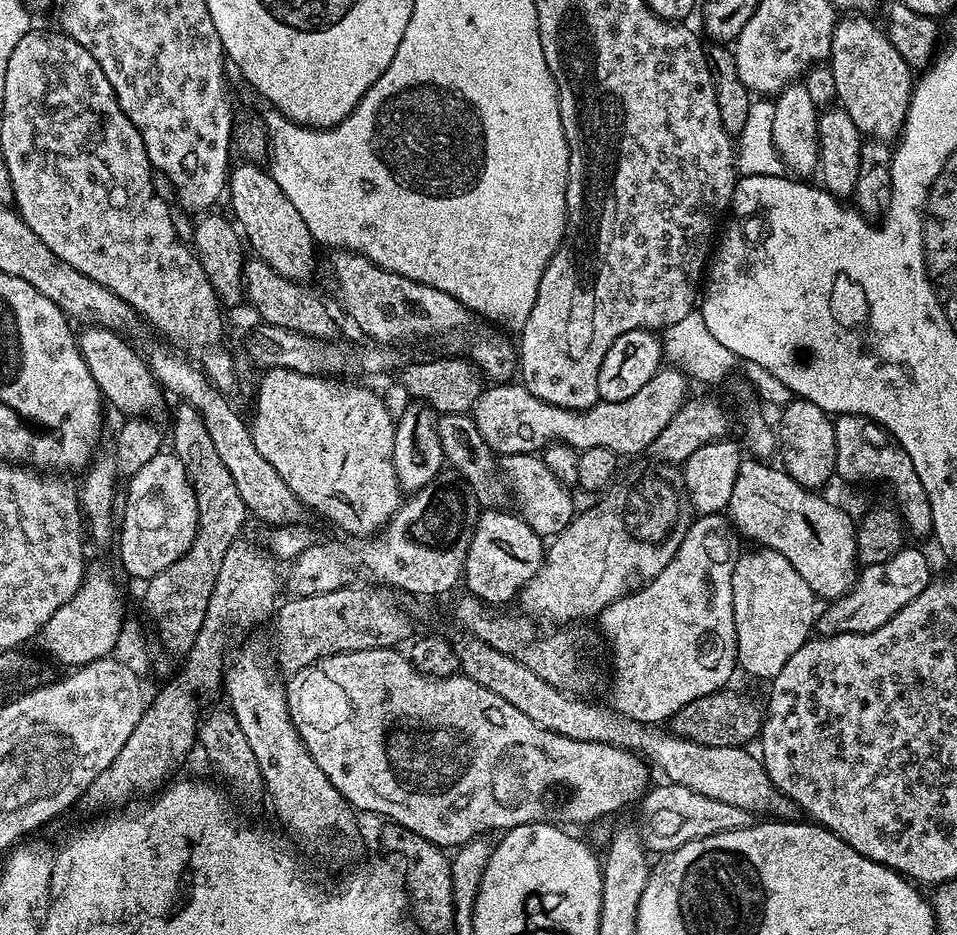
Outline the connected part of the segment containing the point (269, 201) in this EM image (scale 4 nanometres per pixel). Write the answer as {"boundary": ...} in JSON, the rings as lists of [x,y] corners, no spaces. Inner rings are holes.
{"boundary":[[[240,162],[228,173],[226,200],[232,203],[231,215],[246,241],[259,259],[266,261],[275,272],[291,280],[307,281],[316,266],[318,245],[312,239],[302,214],[291,204],[290,198],[282,194],[282,186],[274,182],[271,171],[256,162]]]}

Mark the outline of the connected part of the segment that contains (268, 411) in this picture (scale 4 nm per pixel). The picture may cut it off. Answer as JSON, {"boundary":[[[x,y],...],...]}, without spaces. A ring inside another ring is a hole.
{"boundary":[[[269,368],[261,376],[264,377],[256,388],[256,413],[253,414],[252,420],[250,416],[250,429],[258,452],[274,466],[282,476],[282,480],[286,482],[286,486],[295,492],[305,509],[313,508],[320,515],[333,520],[344,534],[352,538],[367,538],[379,532],[402,503],[402,489],[394,474],[394,434],[396,433],[394,412],[384,405],[383,398],[374,389],[363,388],[360,384],[343,384],[340,378],[329,378],[327,375],[307,376],[286,368]]]}

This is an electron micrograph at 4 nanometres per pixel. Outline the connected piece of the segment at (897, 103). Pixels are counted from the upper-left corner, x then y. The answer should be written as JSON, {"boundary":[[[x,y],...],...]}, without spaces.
{"boundary":[[[844,14],[832,35],[830,67],[834,74],[836,100],[850,114],[861,137],[895,141],[904,129],[914,87],[914,72],[891,45],[885,29],[868,14]]]}

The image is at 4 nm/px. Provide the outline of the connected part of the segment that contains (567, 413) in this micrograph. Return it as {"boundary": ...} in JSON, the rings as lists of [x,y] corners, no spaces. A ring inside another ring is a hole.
{"boundary":[[[664,366],[631,398],[622,402],[600,400],[594,406],[577,410],[542,402],[542,398],[534,398],[534,394],[519,382],[496,382],[480,393],[470,415],[488,447],[504,458],[530,456],[555,442],[563,442],[577,450],[602,446],[615,452],[617,457],[636,458],[639,452],[647,453],[649,444],[662,434],[670,418],[678,414],[689,395],[688,384],[690,380],[684,372]]]}

